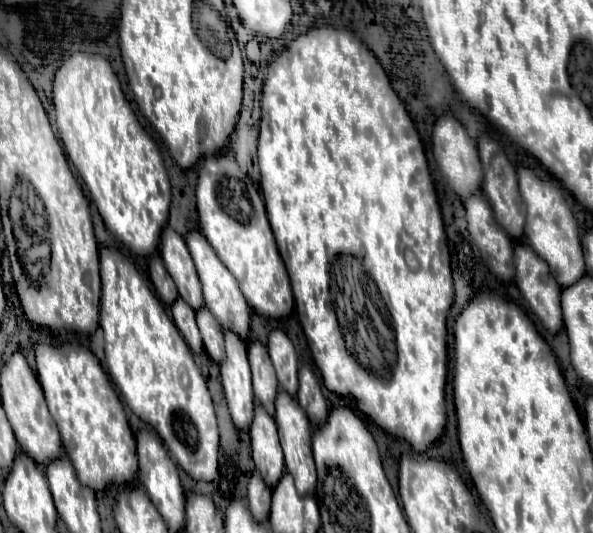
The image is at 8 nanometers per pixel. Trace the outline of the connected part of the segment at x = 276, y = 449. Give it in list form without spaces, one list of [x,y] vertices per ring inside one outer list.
[[[256,404],[254,422],[250,426],[250,440],[256,472],[262,476],[268,488],[274,488],[284,474],[284,454],[274,418],[262,408],[262,404]]]

